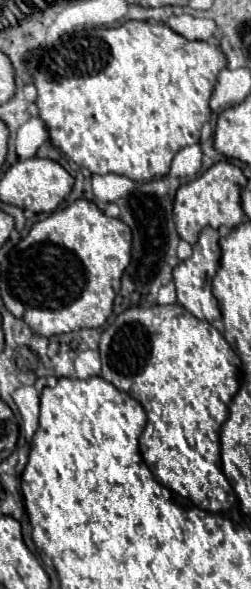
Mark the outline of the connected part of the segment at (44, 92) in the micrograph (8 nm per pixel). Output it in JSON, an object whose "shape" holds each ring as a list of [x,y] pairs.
{"shape":[[[126,21],[120,27],[98,27],[98,29],[82,29],[76,31],[72,35],[62,37],[58,43],[52,45],[52,49],[48,51],[48,63],[46,63],[46,51],[38,51],[32,53],[38,57],[38,65],[34,71],[28,71],[24,75],[24,83],[34,81],[38,97],[36,97],[36,105],[38,105],[38,119],[46,125],[48,135],[50,135],[50,143],[62,151],[64,155],[68,155],[76,165],[88,169],[90,173],[116,173],[116,175],[124,175],[132,181],[152,181],[154,177],[162,177],[168,173],[170,169],[170,161],[174,157],[174,153],[178,153],[178,149],[186,147],[186,145],[194,145],[200,139],[200,129],[206,121],[210,121],[210,93],[212,87],[216,83],[218,73],[226,67],[226,59],[222,55],[222,51],[218,49],[218,45],[212,43],[204,43],[204,41],[188,41],[184,37],[180,37],[178,33],[174,33],[168,25],[162,22],[148,21]]]}

